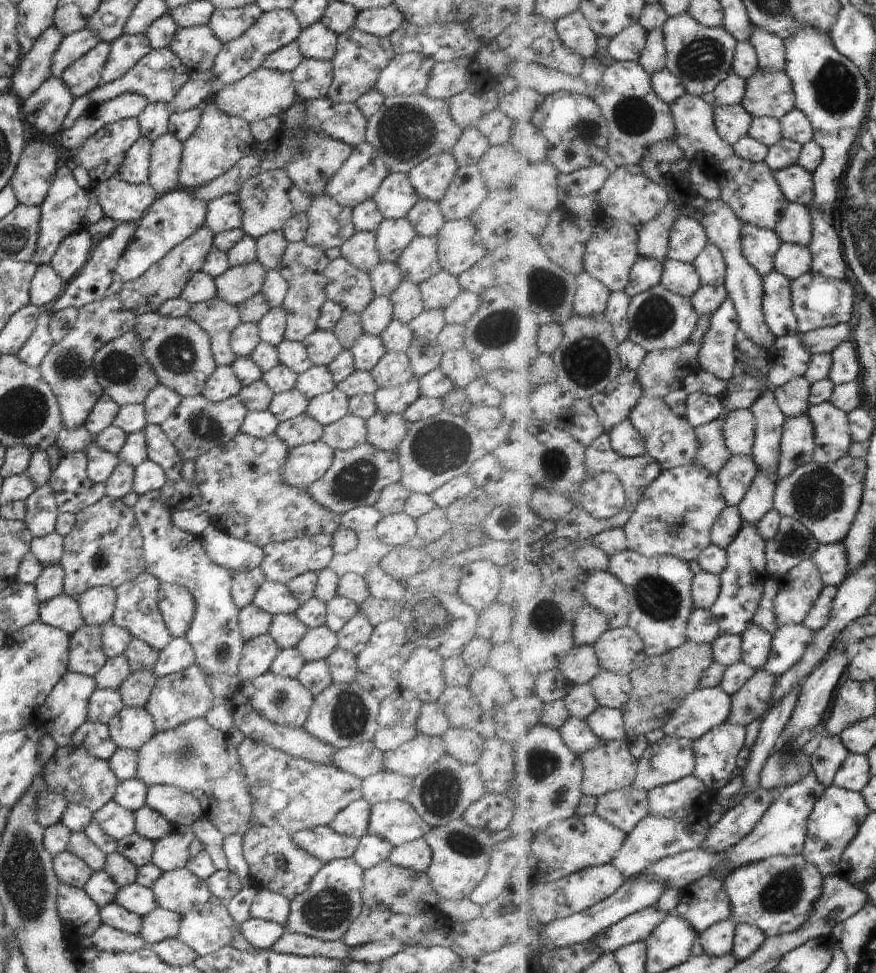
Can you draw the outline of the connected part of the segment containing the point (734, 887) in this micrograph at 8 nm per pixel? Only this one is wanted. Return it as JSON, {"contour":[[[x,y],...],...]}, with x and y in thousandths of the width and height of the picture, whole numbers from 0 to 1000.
{"contour":[[[917,878],[885,880],[842,892],[828,905],[831,919],[836,922],[836,946],[840,950],[863,950],[877,962],[893,962],[912,957],[926,945],[943,915],[939,896]]]}

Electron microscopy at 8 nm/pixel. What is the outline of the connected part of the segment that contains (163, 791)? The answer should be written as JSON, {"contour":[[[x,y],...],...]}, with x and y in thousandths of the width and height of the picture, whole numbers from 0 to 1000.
{"contour":[[[174,807],[167,814],[167,828],[182,835],[197,850],[219,849],[233,838],[232,828],[219,816],[194,807]]]}

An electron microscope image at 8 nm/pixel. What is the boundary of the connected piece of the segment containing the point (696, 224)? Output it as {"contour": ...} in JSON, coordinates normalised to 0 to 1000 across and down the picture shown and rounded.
{"contour":[[[781,220],[767,234],[764,265],[793,270],[811,250],[806,232],[798,226]]]}

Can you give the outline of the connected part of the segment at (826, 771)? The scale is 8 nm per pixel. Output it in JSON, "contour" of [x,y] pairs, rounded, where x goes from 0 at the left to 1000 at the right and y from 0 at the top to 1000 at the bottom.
{"contour":[[[945,755],[927,776],[927,785],[936,804],[947,810],[953,806],[954,799],[963,785],[967,784],[971,772],[963,765],[960,756]]]}

